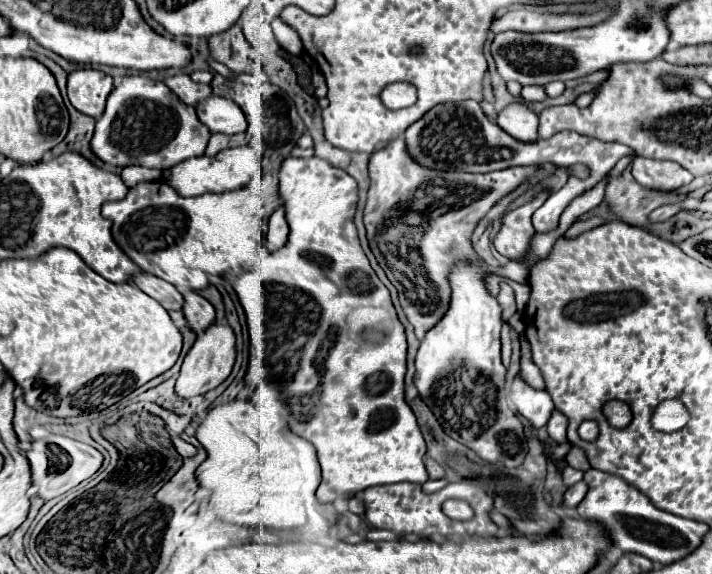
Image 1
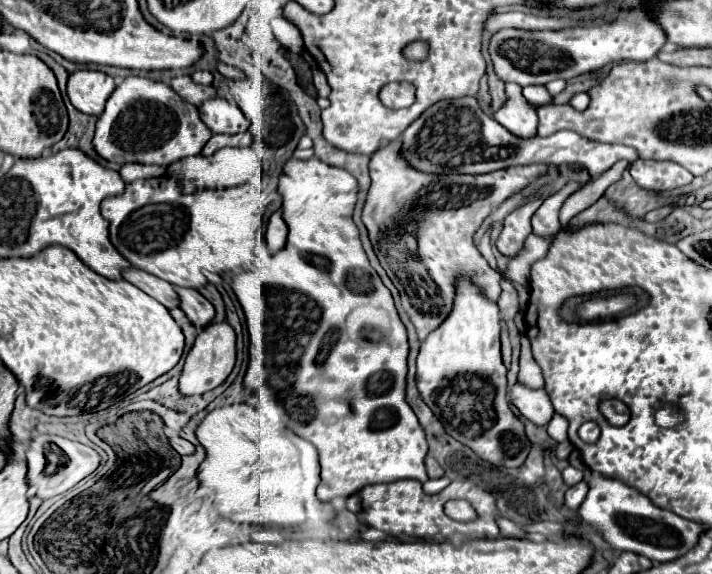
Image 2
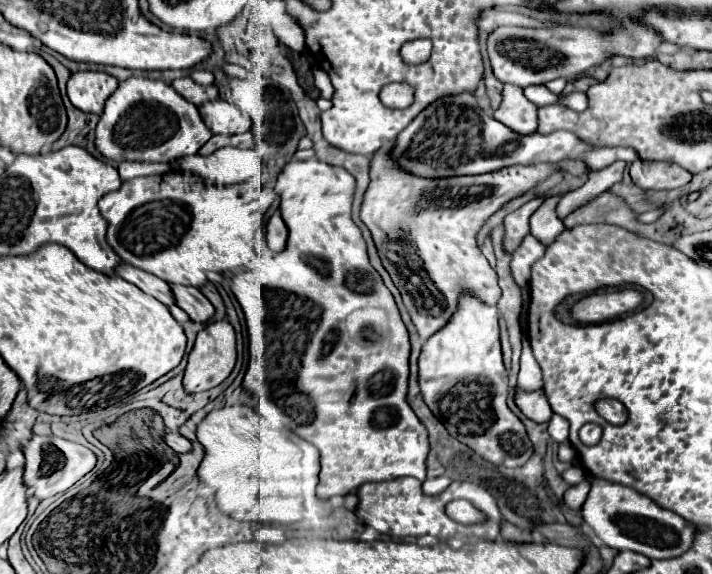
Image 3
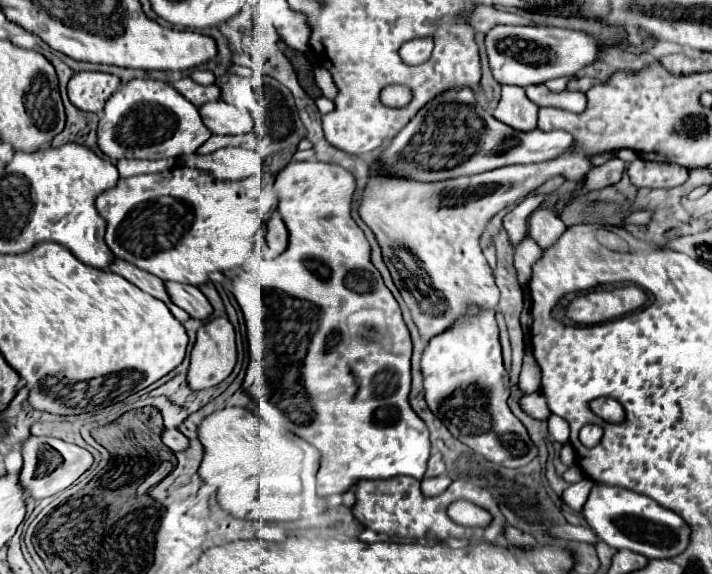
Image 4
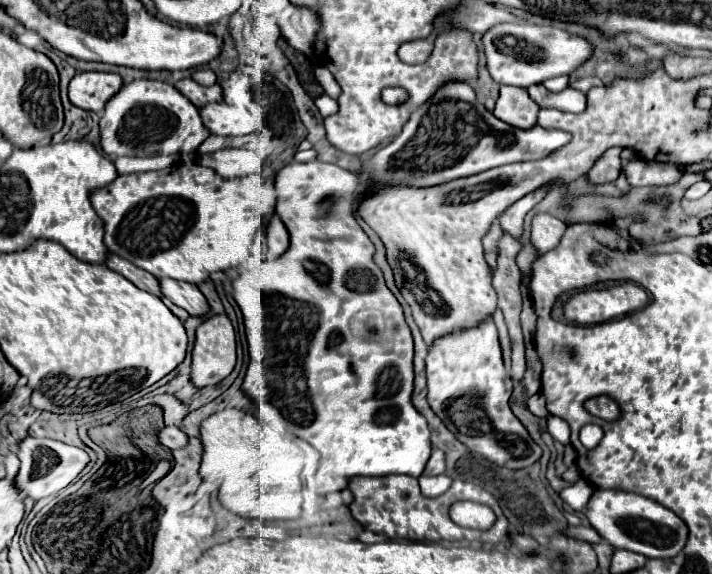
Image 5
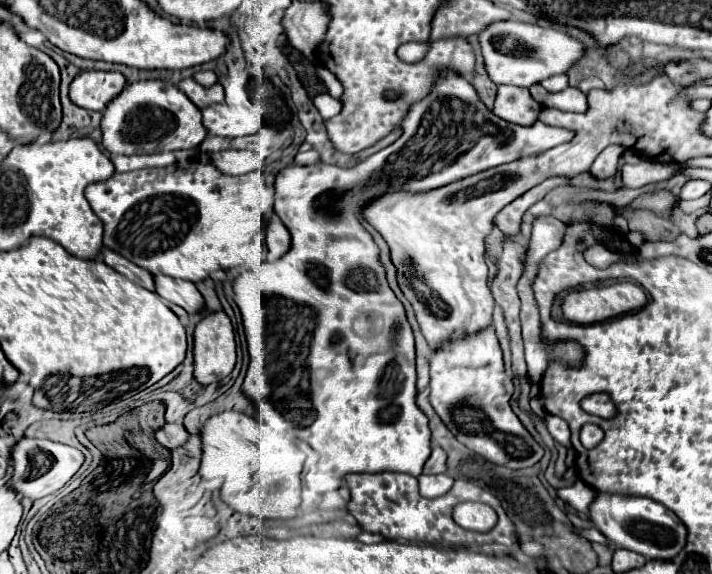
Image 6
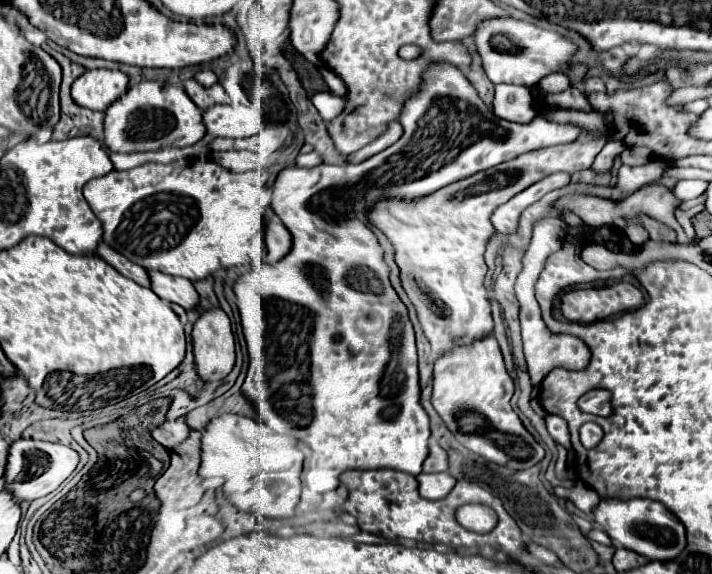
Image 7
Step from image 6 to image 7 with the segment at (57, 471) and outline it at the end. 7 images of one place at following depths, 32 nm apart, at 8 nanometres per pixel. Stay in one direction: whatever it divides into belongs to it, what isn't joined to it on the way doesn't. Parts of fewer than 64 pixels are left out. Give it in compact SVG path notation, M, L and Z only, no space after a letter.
M16 440L12 442L8 450L8 462L4 470L4 488L12 490L16 498L22 500L36 500L40 496L46 496L54 492L76 468L78 464L78 454L62 444L52 444L52 442L40 442L40 440Z

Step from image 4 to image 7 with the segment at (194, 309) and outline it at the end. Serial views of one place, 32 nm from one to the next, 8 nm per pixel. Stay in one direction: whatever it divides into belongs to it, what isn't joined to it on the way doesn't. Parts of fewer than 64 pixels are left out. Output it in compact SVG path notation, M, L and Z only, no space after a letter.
M148 270L150 288L162 298L180 304L182 308L190 310L198 304L198 292L194 290L188 278L172 278L170 274L160 274L158 270Z

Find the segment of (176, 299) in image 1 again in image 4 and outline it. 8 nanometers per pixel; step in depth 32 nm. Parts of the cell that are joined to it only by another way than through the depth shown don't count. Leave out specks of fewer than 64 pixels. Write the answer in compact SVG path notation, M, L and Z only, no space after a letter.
M114 258L112 260L112 272L124 276L128 282L132 282L140 290L144 290L144 292L160 298L162 302L168 302L168 294L164 290L164 282L160 278L156 278L156 276L152 276L152 274L140 270L140 268L136 268L136 266L132 266L130 262L124 262L122 258Z

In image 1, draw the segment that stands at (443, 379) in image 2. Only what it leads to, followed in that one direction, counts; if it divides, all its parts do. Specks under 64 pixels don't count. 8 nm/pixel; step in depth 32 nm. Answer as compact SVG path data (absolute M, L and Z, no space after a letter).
M630 158L618 160L614 170L608 172L596 186L576 196L560 216L560 228L556 228L556 232L550 234L534 234L530 240L530 248L522 258L510 260L504 267L458 264L450 274L450 286L452 286L450 308L446 316L436 324L436 328L432 328L426 334L426 338L420 342L416 356L414 384L422 400L428 404L428 408L444 426L444 430L454 440L462 442L490 464L502 464L508 468L520 466L524 458L514 458L514 456L522 450L526 450L528 454L528 442L520 418L506 404L504 396L506 368L500 360L502 316L496 298L488 294L482 278L486 272L496 272L501 277L512 276L516 282L528 282L529 270L525 264L526 260L546 258L556 238L562 236L580 214L592 210L602 202L608 178L618 178L630 163Z

